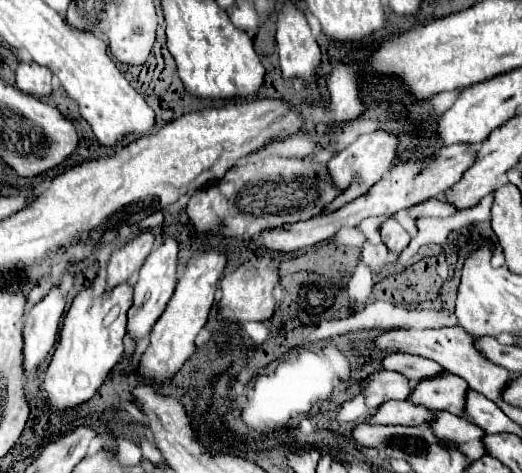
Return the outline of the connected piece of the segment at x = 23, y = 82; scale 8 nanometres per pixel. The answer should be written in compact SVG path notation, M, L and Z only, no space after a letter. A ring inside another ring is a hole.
M20 62L16 68L16 86L32 96L48 96L52 92L50 78L50 70L36 62Z

